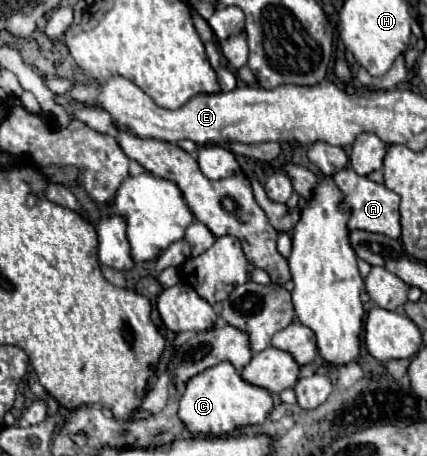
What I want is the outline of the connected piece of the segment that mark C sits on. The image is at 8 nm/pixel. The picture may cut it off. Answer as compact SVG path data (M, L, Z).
M222 361L194 375L186 383L186 391L180 399L178 415L182 417L182 421L186 421L190 433L220 437L220 435L234 433L234 429L238 427L262 423L270 411L272 411L272 393L264 387L256 387L244 381L230 361Z

